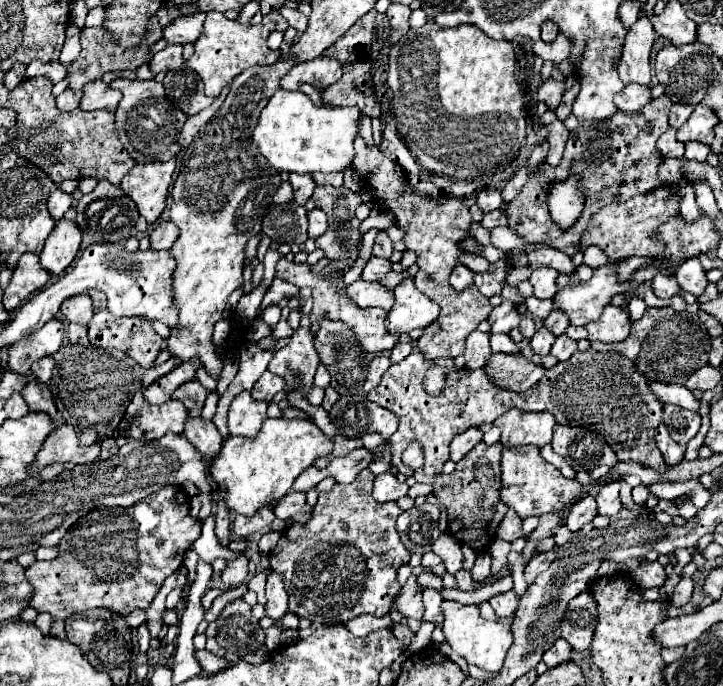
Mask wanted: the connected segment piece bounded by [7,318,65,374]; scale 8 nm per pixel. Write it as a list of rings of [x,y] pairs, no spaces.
[[[59,318],[49,320],[37,332],[9,346],[7,370],[15,374],[29,374],[31,364],[45,356],[53,356],[61,348],[63,338],[65,338],[65,322]]]

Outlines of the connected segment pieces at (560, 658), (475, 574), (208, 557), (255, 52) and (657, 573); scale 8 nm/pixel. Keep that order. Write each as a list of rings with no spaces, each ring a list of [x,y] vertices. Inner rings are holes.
[[[557,638],[557,640],[553,642],[553,646],[543,654],[543,662],[545,662],[549,668],[553,668],[553,666],[557,666],[557,664],[561,664],[561,662],[567,662],[567,660],[569,660],[569,652],[571,652],[569,644],[567,644],[563,638]]]
[[[490,555],[478,556],[470,573],[475,582],[483,582],[491,573],[492,559]]]
[[[213,514],[203,522],[203,532],[195,540],[195,544],[191,544],[191,548],[197,552],[199,560],[203,560],[203,562],[213,562],[215,558],[225,558],[225,560],[231,558],[233,560],[237,556],[243,556],[243,552],[233,552],[219,544],[219,540],[215,536],[215,516]]]
[[[279,10],[269,12],[263,16],[259,24],[239,24],[235,20],[227,20],[221,12],[207,12],[203,32],[199,40],[195,42],[193,56],[185,62],[191,70],[199,74],[199,78],[205,84],[207,96],[219,96],[221,88],[225,84],[231,84],[231,80],[241,74],[245,68],[253,64],[273,64],[281,56],[279,52],[271,52],[267,48],[267,36],[273,30],[285,32],[289,28],[287,20],[279,14]]]
[[[643,560],[641,566],[633,570],[631,576],[633,576],[633,580],[639,588],[659,588],[659,586],[663,586],[663,582],[667,578],[663,566],[657,560],[655,562],[645,562]]]

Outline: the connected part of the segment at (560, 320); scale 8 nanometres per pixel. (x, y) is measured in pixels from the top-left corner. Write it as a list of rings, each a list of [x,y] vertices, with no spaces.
[[[553,310],[553,312],[543,320],[543,326],[545,326],[549,332],[553,332],[555,336],[561,336],[561,334],[567,330],[569,320],[567,320],[567,316],[565,316],[563,312]]]

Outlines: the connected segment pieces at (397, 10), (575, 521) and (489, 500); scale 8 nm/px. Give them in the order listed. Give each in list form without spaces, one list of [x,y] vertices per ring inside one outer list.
[[[391,4],[385,14],[387,14],[389,22],[391,22],[391,42],[395,44],[409,30],[411,8],[405,6],[405,4]]]
[[[585,496],[581,498],[579,502],[575,502],[575,506],[571,508],[569,516],[567,516],[567,522],[565,526],[571,530],[571,532],[577,532],[581,530],[587,522],[591,522],[597,514],[597,504],[595,504],[595,498],[593,496]]]
[[[481,442],[473,450],[469,450],[463,456],[463,460],[457,462],[457,468],[451,474],[447,474],[447,476],[445,474],[437,474],[437,476],[429,478],[429,482],[433,486],[433,494],[447,508],[449,534],[453,538],[457,538],[459,542],[469,544],[473,550],[481,550],[481,548],[485,548],[485,546],[491,544],[491,540],[495,538],[495,532],[497,532],[497,526],[499,526],[501,518],[509,510],[499,500],[499,488],[501,488],[501,466],[499,466],[499,462],[501,462],[501,450],[503,450],[503,446],[499,442],[497,444],[491,444],[491,446],[487,446],[485,442]]]

